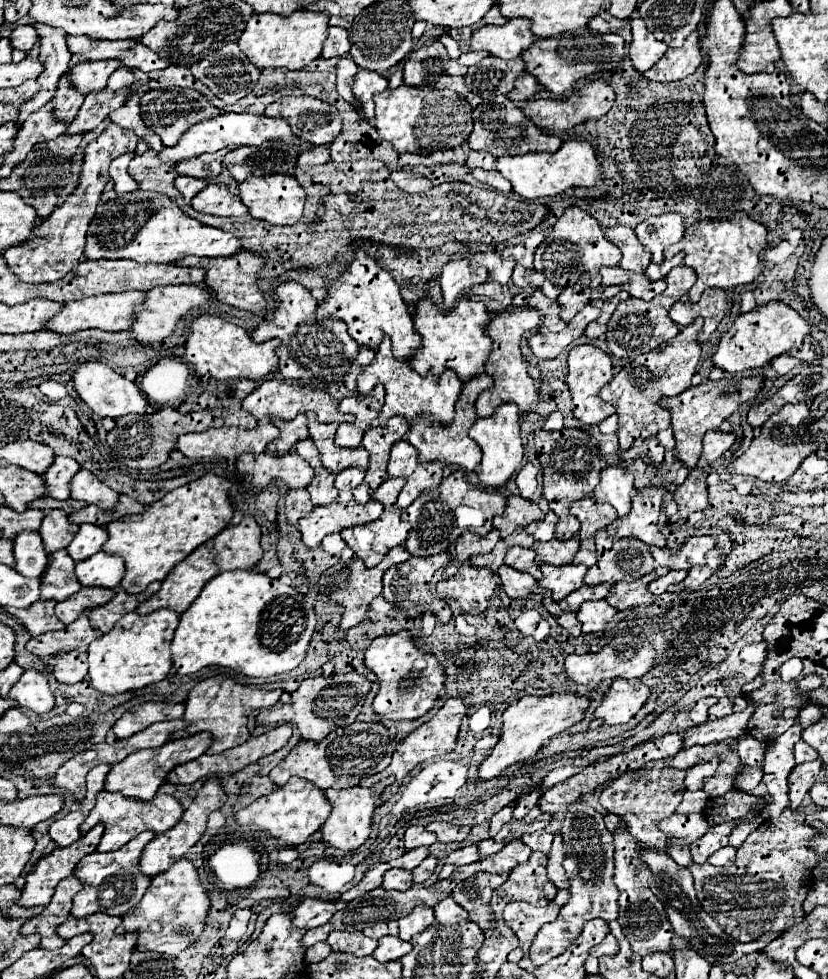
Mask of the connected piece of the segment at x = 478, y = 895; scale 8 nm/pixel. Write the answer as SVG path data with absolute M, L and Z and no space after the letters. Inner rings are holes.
M475 873L453 889L453 899L469 913L469 919L477 923L483 931L491 929L495 923L495 917L491 915L491 895L495 887L499 887L505 879L507 875Z

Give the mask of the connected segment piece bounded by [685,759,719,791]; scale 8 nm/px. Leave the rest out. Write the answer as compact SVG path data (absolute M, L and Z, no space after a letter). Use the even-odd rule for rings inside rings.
M711 759L711 763L695 763L695 765L691 765L691 767L687 769L685 787L687 787L687 789L691 789L691 791L697 791L697 789L701 789L701 785L703 785L703 779L705 779L705 777L711 777L711 775L715 775L717 767L719 767L719 765L715 763L715 759Z

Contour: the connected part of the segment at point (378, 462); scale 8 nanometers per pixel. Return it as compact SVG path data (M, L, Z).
M391 417L385 427L373 427L363 437L363 447L369 451L369 469L365 481L353 489L353 497L359 505L371 501L371 495L387 479L387 459L393 443L401 441L401 437L409 431L409 423L403 417Z

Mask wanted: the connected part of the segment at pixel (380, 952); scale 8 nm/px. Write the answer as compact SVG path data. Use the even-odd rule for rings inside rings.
M385 935L379 939L379 947L373 951L373 957L379 961L397 961L403 955L407 955L413 949L413 945L409 941L403 941L395 935Z

